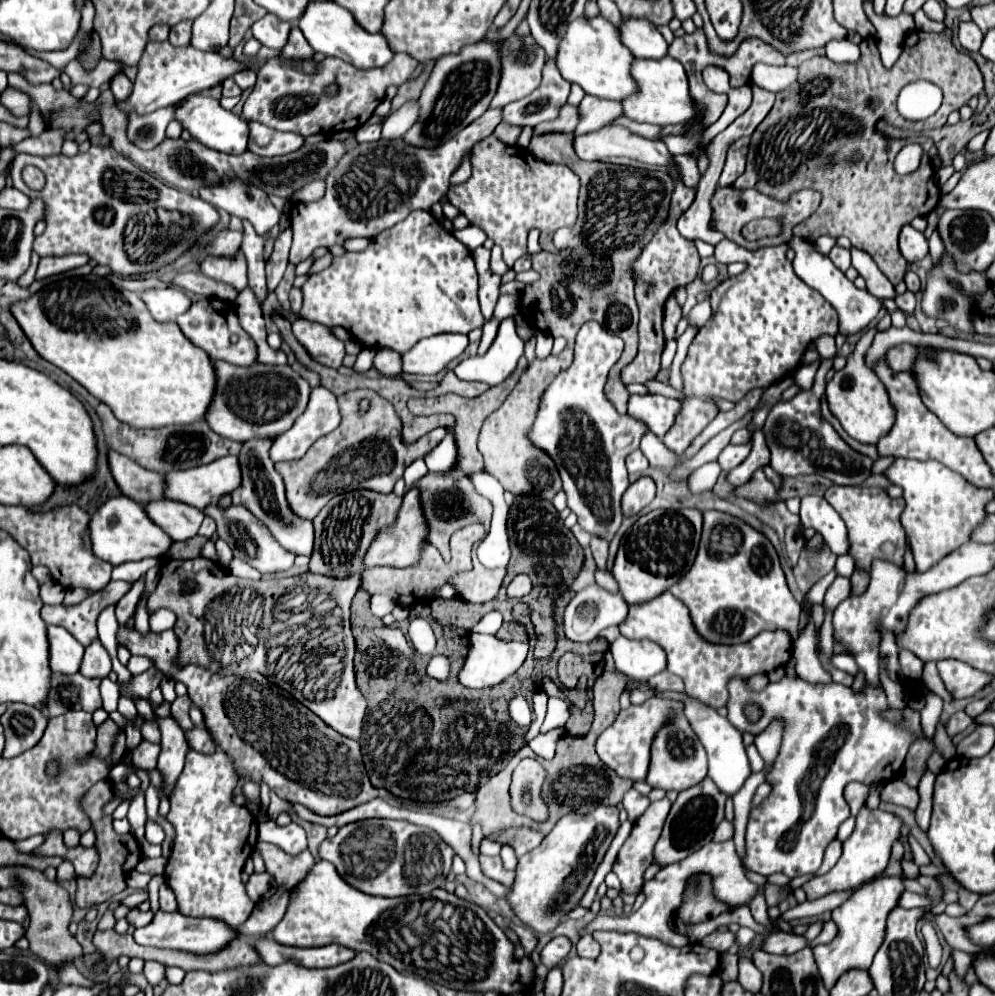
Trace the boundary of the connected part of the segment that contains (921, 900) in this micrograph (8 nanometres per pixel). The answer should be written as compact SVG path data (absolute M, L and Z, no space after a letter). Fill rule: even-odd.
M904 892L900 898L900 906L902 908L926 908L928 910L932 906L932 900L926 896L912 894L912 892Z

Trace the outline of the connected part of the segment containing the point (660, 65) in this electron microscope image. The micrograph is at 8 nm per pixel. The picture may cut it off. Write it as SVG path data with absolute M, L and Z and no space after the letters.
M664 56L660 60L634 60L632 78L636 78L638 90L636 90L636 94L630 94L622 102L624 114L630 120L666 126L666 124L678 124L684 120L690 122L696 116L692 98L688 94L688 78L686 78L684 66L680 62L676 62L674 58Z

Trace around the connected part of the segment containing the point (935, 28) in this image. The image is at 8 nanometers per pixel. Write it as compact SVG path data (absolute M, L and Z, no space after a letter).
M922 9L918 10L913 15L913 17L914 17L917 30L922 30L925 32L940 33L946 28L946 25L944 24L944 22L936 22L933 20L930 20L926 16L926 14L924 14Z

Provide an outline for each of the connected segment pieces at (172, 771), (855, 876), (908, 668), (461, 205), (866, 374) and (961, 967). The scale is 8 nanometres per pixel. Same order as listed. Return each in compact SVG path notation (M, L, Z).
M174 718L158 720L162 730L162 752L158 756L156 770L162 774L162 792L166 798L170 798L176 778L180 776L180 770L184 768L184 756L188 752L188 742L184 738L182 728L174 722Z
M866 806L856 816L856 828L848 840L844 840L844 850L838 864L824 876L814 878L804 884L804 892L808 900L818 900L830 892L858 890L866 880L880 874L890 860L890 848L900 838L900 818L882 810L868 810Z
M900 650L899 663L901 670L906 678L918 679L921 677L924 667L924 662L908 650Z
M488 136L474 144L474 168L470 180L450 186L446 198L504 250L504 262L512 266L526 254L526 234L532 228L540 230L542 250L558 252L552 244L552 234L554 230L576 222L578 190L580 180L568 166L538 162L528 150L502 144L496 136Z
M868 328L862 334L854 352L848 358L848 364L840 372L836 372L832 376L832 380L826 384L826 400L828 400L830 412L840 420L846 434L862 444L874 444L874 446L878 444L878 440L884 434L888 434L888 430L894 424L894 416L896 416L896 410L888 400L888 392L884 388L884 384L880 382L876 372L872 368L868 368L864 362L864 354L870 348L876 332L878 332L876 328Z
M952 948L950 956L954 958L954 966L956 966L956 972L958 972L958 976L963 979L964 972L970 968L972 956L970 956L970 954L966 954L966 952L962 952L962 950L956 950L956 948Z

